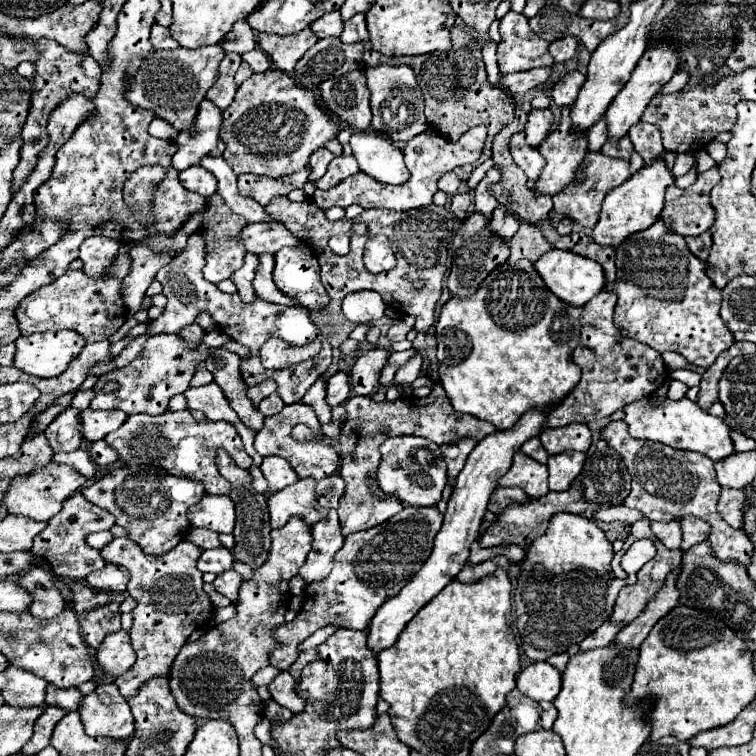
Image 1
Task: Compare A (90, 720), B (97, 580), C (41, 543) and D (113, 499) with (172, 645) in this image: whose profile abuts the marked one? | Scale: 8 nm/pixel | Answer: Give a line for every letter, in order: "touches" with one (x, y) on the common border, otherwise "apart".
A: touches (119, 690)
B: touches (125, 568)
C: touches (102, 556)
D: touches (152, 554)

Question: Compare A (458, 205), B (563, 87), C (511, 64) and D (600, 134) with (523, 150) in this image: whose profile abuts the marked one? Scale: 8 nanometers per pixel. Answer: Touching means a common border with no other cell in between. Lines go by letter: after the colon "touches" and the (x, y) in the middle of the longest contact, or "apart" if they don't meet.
A: apart
B: apart
C: apart
D: apart

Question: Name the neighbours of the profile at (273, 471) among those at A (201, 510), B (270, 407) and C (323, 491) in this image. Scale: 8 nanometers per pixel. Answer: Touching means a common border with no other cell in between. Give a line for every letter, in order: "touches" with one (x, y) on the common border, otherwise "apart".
A: apart
B: apart
C: apart

